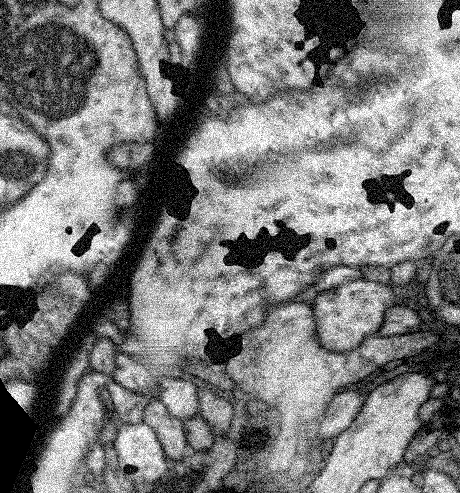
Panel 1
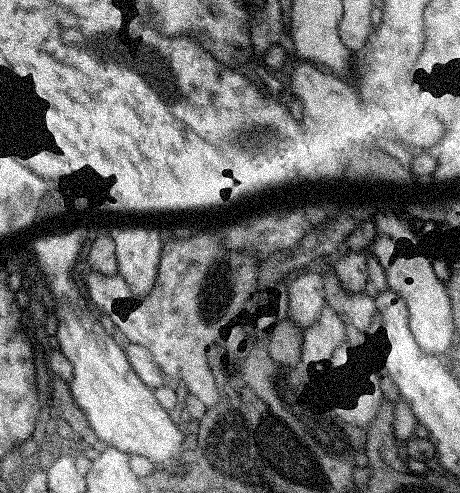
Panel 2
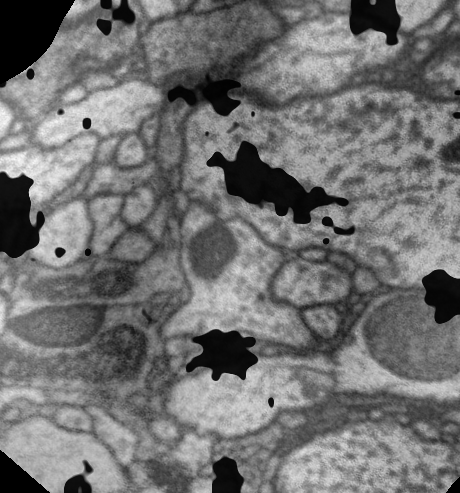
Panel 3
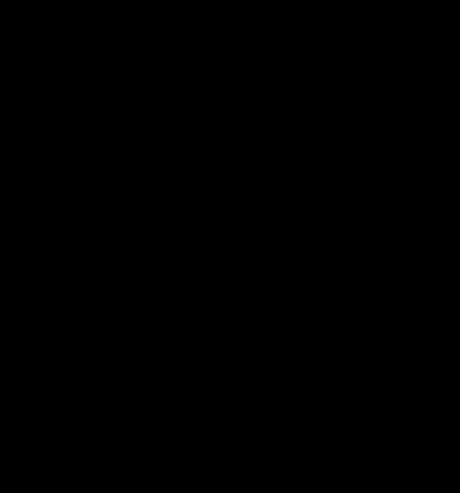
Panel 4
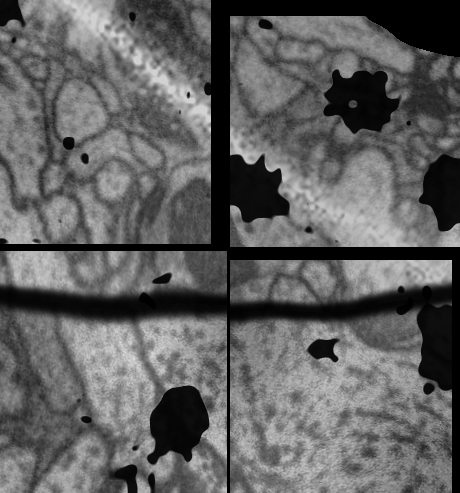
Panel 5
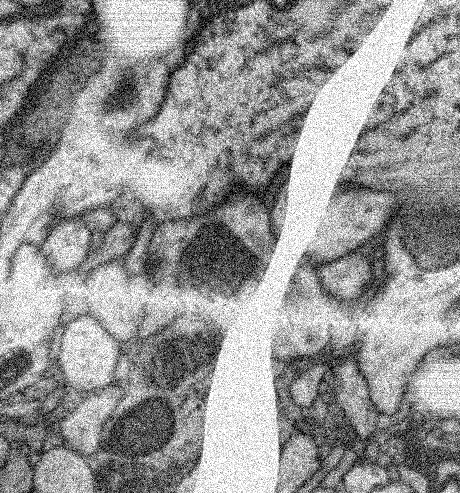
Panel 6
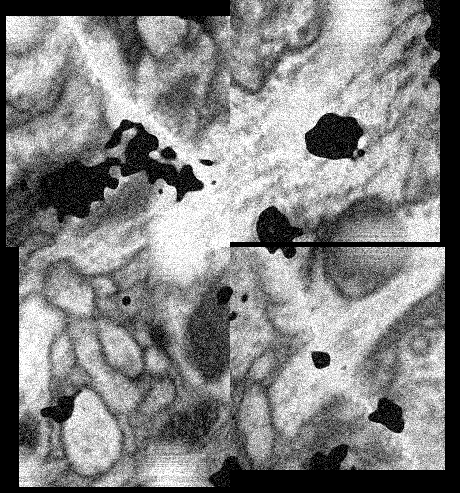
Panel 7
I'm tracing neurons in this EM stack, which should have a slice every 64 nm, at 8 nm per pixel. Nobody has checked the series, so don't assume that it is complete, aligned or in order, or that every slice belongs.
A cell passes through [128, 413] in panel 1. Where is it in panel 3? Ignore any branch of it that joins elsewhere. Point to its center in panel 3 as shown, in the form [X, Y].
[106, 179]

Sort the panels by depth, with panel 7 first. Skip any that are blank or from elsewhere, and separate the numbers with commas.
7, 6, 5, 3, 2, 1

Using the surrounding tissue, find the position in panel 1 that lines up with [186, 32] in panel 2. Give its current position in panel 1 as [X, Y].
[289, 83]

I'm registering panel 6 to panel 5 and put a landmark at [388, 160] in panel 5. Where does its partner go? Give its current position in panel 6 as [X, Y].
[398, 407]

